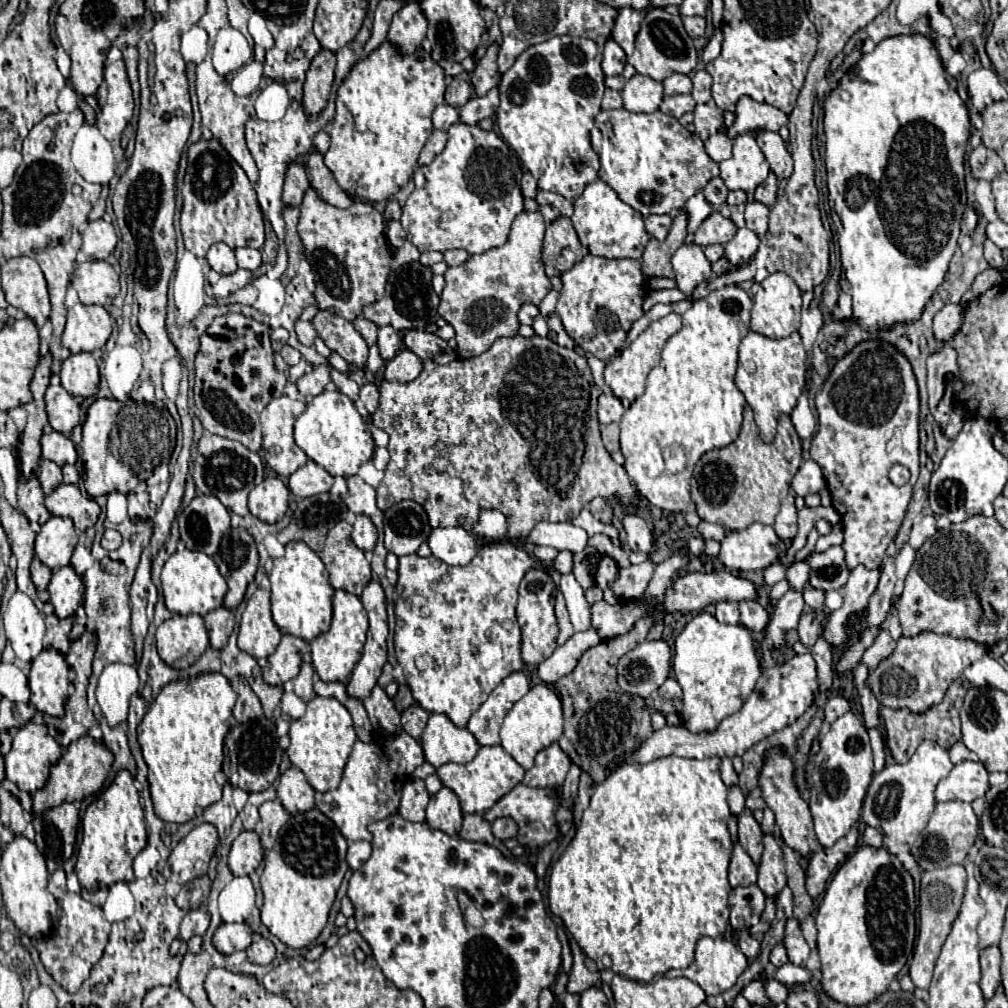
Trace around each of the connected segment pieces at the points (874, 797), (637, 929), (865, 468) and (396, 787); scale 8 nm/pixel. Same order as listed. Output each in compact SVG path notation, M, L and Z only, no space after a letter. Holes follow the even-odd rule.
M923 740L917 752L909 758L909 762L885 766L879 774L873 776L867 796L863 800L861 818L867 826L881 830L883 846L889 850L889 854L895 856L899 852L909 850L911 844L917 840L917 836L923 832L937 804L935 786L943 776L951 772L951 768L953 762L949 760L949 752L941 748L937 742Z
M665 756L657 758L649 764L623 764L615 772L607 776L605 782L595 786L595 794L591 796L589 808L583 812L581 826L577 828L575 838L571 844L565 848L561 858L553 864L551 868L551 878L549 878L549 908L555 916L563 920L571 936L577 940L581 950L599 966L600 971L604 967L599 964L603 954L609 954L613 960L611 970L615 974L623 974L635 982L651 982L657 974L663 974L671 968L685 968L693 962L695 946L697 940L703 936L717 938L721 936L727 926L729 926L729 892L731 886L727 882L727 866L731 858L731 838L727 832L727 820L731 818L729 804L727 804L727 788L721 780L719 774L719 764L721 758L705 758L705 760L689 760L689 758L679 758L679 756Z
M865 340L857 344L847 356L843 356L823 388L815 396L819 414L819 432L811 442L811 458L821 466L827 480L827 488L833 496L833 508L841 516L843 526L843 550L849 570L863 564L869 570L881 568L883 556L897 536L905 518L915 480L919 476L919 390L907 358L891 344L879 340ZM895 464L909 468L911 478L903 486L895 486L889 480L889 470Z
M401 734L397 738L387 738L383 746L379 744L363 744L355 742L349 760L343 770L343 778L337 790L325 792L323 800L317 804L317 808L335 822L339 832L347 838L347 842L355 840L371 840L371 832L367 826L375 820L387 818L397 812L401 790L407 782L407 778L413 774L417 766L425 762L421 744L411 738L409 734Z

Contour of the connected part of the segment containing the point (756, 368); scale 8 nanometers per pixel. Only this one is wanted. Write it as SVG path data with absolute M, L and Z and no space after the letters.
M749 332L741 340L735 384L745 394L747 404L753 408L755 422L759 426L763 442L773 442L777 434L779 414L789 414L795 408L797 398L805 388L805 360L807 352L801 344L799 332L793 332L791 336L781 340L771 340L763 334Z

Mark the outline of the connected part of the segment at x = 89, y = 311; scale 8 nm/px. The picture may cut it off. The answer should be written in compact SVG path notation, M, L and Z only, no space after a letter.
M75 304L67 312L67 326L61 340L73 354L93 352L105 346L111 332L113 320L103 306Z

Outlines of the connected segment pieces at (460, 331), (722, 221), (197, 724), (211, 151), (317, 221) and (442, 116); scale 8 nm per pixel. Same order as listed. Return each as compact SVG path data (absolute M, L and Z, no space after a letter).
M521 212L513 224L509 240L489 252L469 256L461 266L447 268L445 290L437 308L439 316L455 328L459 358L475 358L491 348L497 338L519 334L519 308L525 302L539 304L553 288L541 260L545 222L539 212Z
M713 212L695 232L695 244L703 248L709 244L727 244L733 234L737 234L737 226L719 212Z
M205 674L193 682L191 690L187 690L179 680L169 682L155 698L149 712L143 716L141 724L137 726L137 738L141 744L143 760L149 766L147 780L153 808L161 820L171 824L189 822L191 818L197 816L199 810L205 810L221 800L221 786L215 782L215 774L221 770L223 764L223 746L225 736L233 726L235 700L237 696L223 674Z
M217 140L209 142L197 142L189 148L189 164L185 172L185 184L183 184L183 210L181 210L181 234L185 240L185 248L193 252L195 256L205 256L207 250L217 244L225 242L229 248L241 248L249 246L259 250L265 242L265 226L263 226L263 214L255 196L255 190L251 182L247 180L243 168L225 152L225 148Z
M313 188L305 192L297 230L305 246L305 258L315 274L317 304L325 304L327 310L353 322L363 314L365 304L373 304L383 296L393 260L383 228L383 214L367 202L353 200L347 210L339 210L319 200Z
M441 104L435 112L433 112L433 126L441 132L447 132L451 124L455 124L459 120L459 110L449 106L449 104Z

